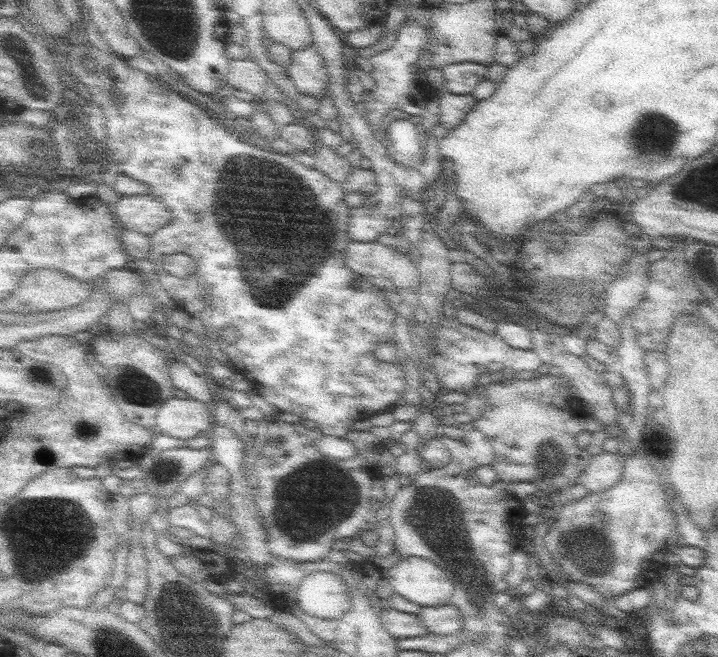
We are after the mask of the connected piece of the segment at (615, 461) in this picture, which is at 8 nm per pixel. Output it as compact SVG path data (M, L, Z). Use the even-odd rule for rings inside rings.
M619 450L614 453L605 451L593 456L586 471L579 477L588 493L600 493L612 489L622 480L626 456Z

